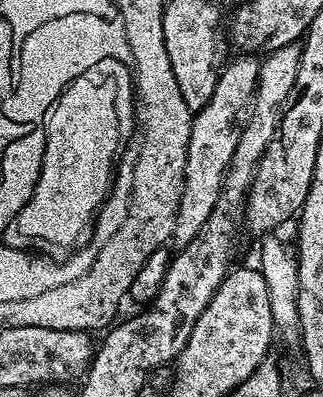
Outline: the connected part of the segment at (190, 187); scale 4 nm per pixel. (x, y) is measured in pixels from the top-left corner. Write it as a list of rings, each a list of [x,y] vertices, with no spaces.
[[[242,57],[219,72],[216,85],[213,87],[212,97],[205,105],[193,114],[189,143],[187,143],[187,157],[184,167],[184,181],[182,182],[181,197],[178,202],[177,217],[174,219],[174,231],[171,242],[181,247],[187,244],[203,227],[222,191],[222,182],[230,166],[232,153],[235,152],[236,142],[239,141],[240,127],[236,121],[253,98],[257,88],[259,62],[250,57]]]

